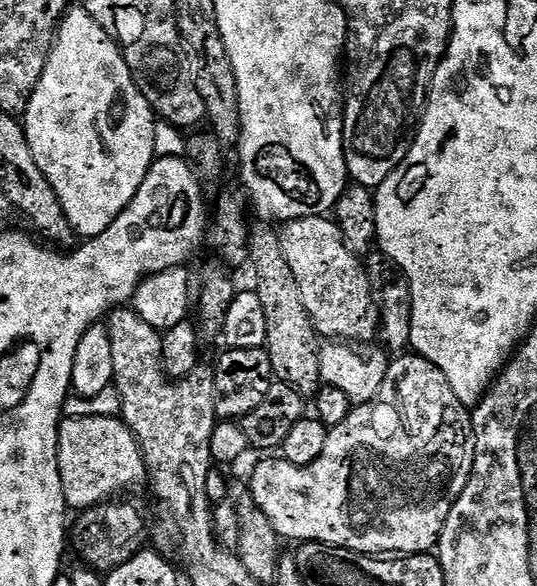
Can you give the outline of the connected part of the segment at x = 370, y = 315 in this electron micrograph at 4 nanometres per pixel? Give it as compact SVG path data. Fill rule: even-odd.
M317 215L290 219L284 225L285 232L280 233L283 254L287 254L287 266L291 266L291 274L295 274L295 282L299 282L299 294L303 294L303 306L307 306L307 314L322 337L340 338L345 342L369 340L372 336L374 339L379 332L379 304L362 257L349 249L344 234L332 219L324 220Z

